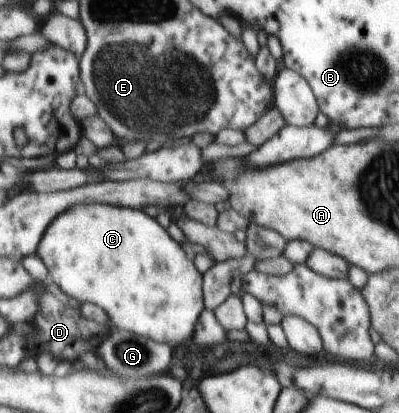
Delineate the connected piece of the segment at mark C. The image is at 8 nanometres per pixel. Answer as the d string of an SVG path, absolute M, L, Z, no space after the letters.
M82 204L58 216L43 234L38 256L49 270L50 278L68 296L81 304L101 306L110 316L110 326L152 338L166 344L190 344L196 324L206 309L204 278L188 252L168 234L168 230L143 210Z

